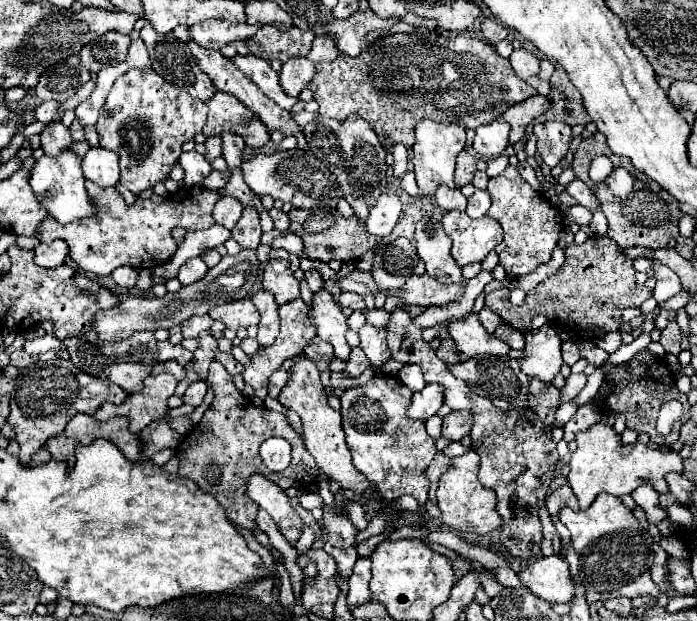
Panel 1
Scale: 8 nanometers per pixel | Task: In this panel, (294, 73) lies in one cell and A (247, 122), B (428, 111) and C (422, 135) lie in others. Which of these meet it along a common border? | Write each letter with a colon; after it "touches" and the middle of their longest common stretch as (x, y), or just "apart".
A: apart
B: touches (313, 76)
C: apart

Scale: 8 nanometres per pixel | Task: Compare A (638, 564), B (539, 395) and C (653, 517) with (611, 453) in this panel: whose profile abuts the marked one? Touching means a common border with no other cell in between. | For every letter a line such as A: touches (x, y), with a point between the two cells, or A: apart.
A: touches (597, 496)
B: apart
C: touches (643, 484)

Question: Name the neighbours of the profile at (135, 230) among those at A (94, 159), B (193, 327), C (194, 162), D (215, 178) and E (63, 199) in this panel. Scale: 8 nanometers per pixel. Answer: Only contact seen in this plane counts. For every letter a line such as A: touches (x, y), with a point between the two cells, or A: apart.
A: touches (99, 186)
B: apart
C: touches (192, 185)
D: touches (209, 189)
E: touches (82, 217)

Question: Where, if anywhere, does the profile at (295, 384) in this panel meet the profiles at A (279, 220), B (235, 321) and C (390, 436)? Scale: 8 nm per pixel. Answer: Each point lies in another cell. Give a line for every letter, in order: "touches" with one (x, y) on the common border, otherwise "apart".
A: apart
B: apart
C: touches (351, 456)

